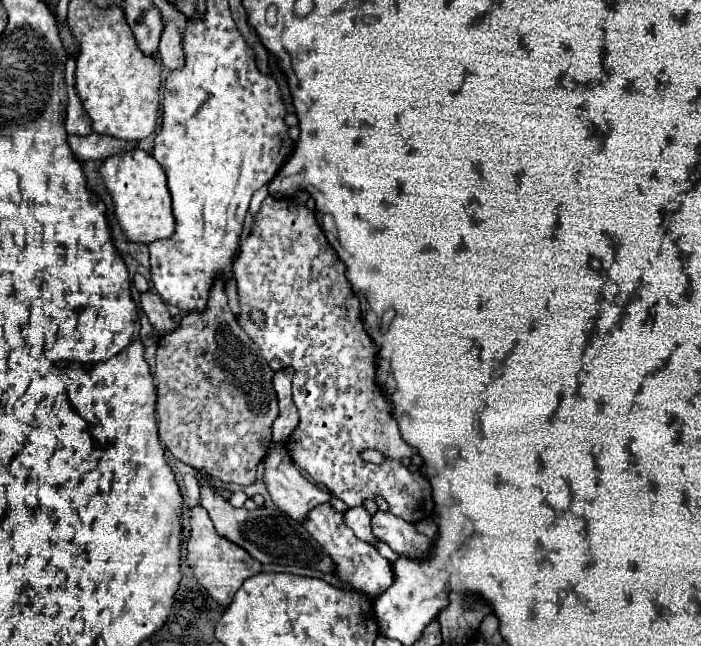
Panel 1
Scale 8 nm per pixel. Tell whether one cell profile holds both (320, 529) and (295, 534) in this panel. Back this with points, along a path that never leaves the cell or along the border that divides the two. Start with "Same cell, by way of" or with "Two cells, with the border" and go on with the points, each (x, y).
Two cells, with the border (301, 522), (301, 525), (309, 532), (309, 535), (315, 538), (315, 541), (334, 563), (332, 574)

